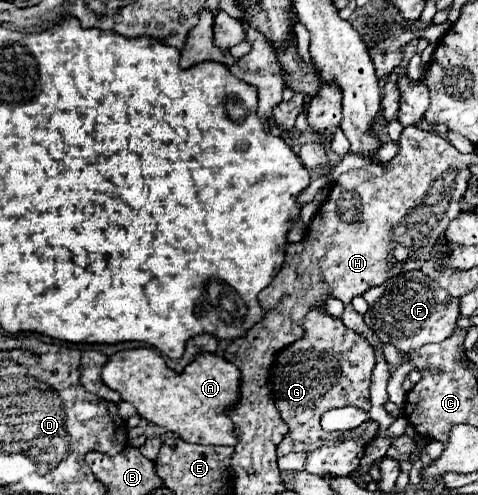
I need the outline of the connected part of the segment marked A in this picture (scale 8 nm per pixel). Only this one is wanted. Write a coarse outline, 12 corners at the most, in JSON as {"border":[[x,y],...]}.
{"border":[[124,350],[102,380],[190,444],[238,444],[240,370],[204,352],[176,374]]}

